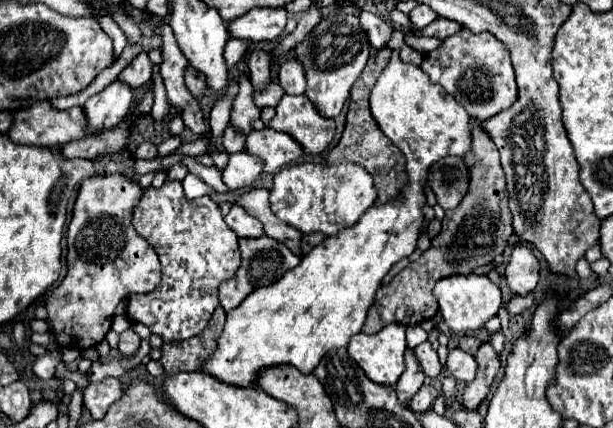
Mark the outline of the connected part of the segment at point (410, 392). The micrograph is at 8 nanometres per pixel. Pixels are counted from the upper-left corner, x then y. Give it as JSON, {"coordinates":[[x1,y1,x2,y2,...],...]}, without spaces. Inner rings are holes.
{"coordinates":[[413,349,405,351,405,363,407,363,407,369,395,385,395,391,397,391,401,405,407,405,413,399,413,395,419,391,419,387,423,385,423,379,425,379,425,375,413,355]]}

